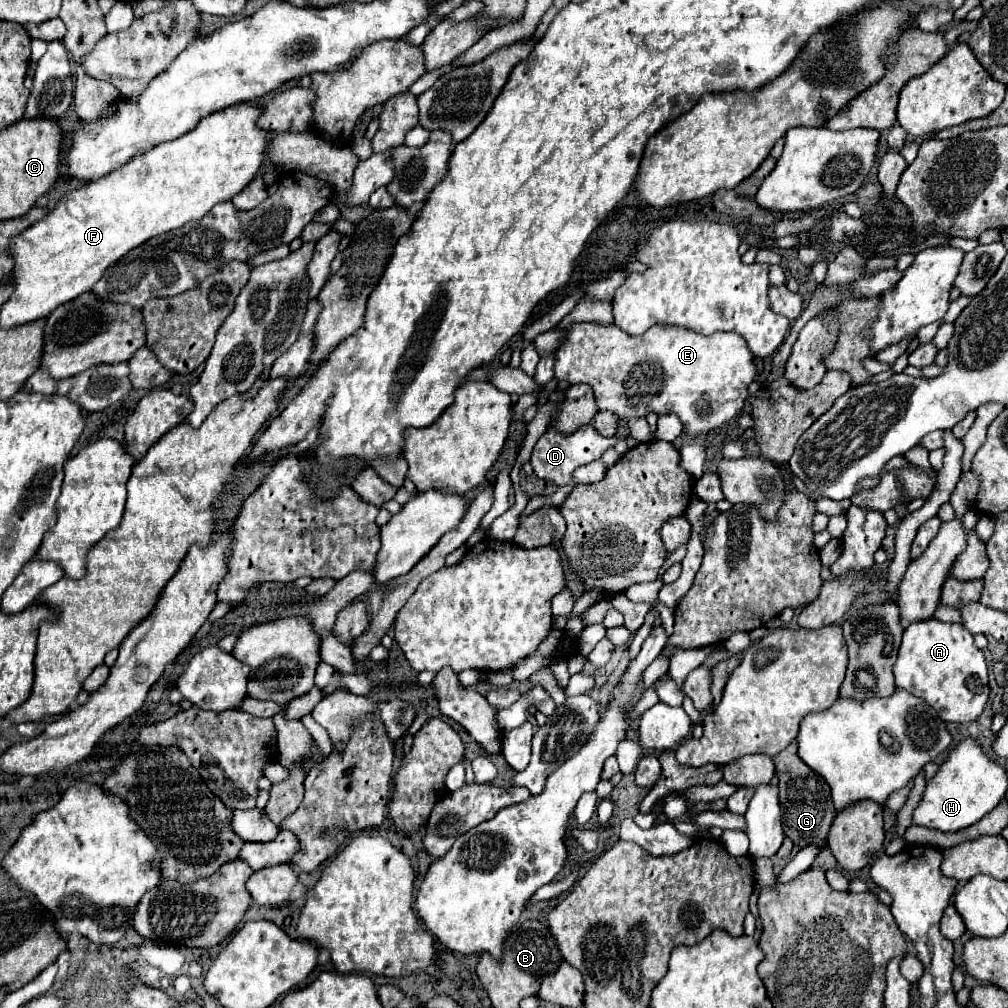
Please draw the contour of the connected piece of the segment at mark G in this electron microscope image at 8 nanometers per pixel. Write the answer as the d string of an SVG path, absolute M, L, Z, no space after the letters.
M792 742L786 750L782 750L772 760L776 764L778 780L780 780L780 806L784 814L784 834L800 848L808 844L818 844L820 848L824 848L830 824L836 816L836 808L830 796L830 786L824 782L822 776L818 776L800 760L800 756L796 754L796 742Z

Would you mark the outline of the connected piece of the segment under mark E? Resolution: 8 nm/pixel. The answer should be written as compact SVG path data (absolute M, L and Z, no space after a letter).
M578 322L568 326L566 336L554 352L554 376L568 384L590 384L594 388L594 400L598 410L612 412L620 422L632 418L646 418L650 412L676 414L682 420L684 432L678 436L678 450L682 440L694 440L694 436L706 434L714 428L724 426L740 414L748 396L746 388L756 376L754 358L742 336L734 332L714 332L710 336L694 332L692 328L678 328L672 324L656 324L642 336L630 336L616 324Z

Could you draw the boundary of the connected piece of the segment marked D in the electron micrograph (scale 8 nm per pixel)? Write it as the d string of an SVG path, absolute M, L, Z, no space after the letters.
M590 424L588 426L582 426L578 428L574 434L570 436L562 436L558 434L554 428L548 428L542 438L538 440L538 444L534 446L532 450L532 468L536 472L536 476L542 476L544 480L550 480L554 482L556 486L566 486L572 482L572 474L578 466L582 464L588 464L590 460L598 460L602 456L602 452L610 446L616 446L618 444L618 436L612 436L612 438L604 438L600 436Z

